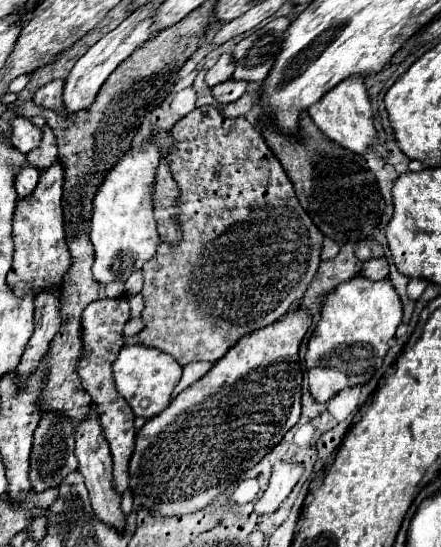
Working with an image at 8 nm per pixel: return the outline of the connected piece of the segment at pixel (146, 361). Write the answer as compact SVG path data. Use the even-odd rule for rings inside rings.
M127 345L119 351L113 363L113 375L119 395L131 405L133 413L137 417L149 419L159 415L171 403L173 389L181 379L181 365L171 355L159 349L151 349L143 345Z

